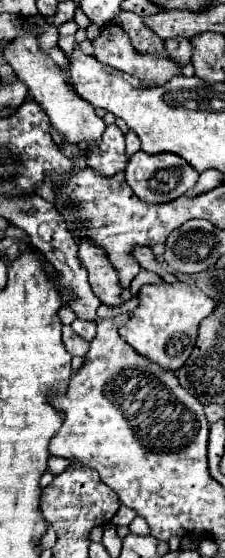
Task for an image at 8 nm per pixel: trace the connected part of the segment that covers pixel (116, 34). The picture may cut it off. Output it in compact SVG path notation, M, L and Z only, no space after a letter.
M113 22L106 24L93 40L93 48L99 62L137 76L147 88L165 84L175 74L181 74L179 64L173 64L173 60L161 60L161 56L141 56L141 52L131 46L129 36L125 36L122 28Z

